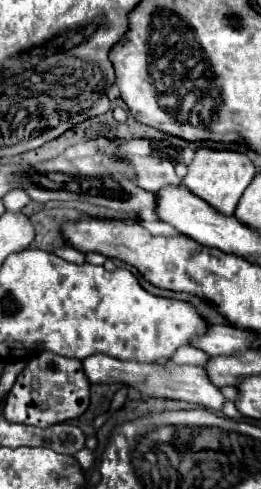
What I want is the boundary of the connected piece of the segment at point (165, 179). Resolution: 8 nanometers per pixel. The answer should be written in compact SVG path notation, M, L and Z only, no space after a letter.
M124 155L128 157L128 161L134 165L136 173L138 173L138 179L136 183L142 187L142 189L148 189L148 191L160 191L168 185L182 185L182 179L176 175L174 171L174 165L168 157L132 157L132 155Z

